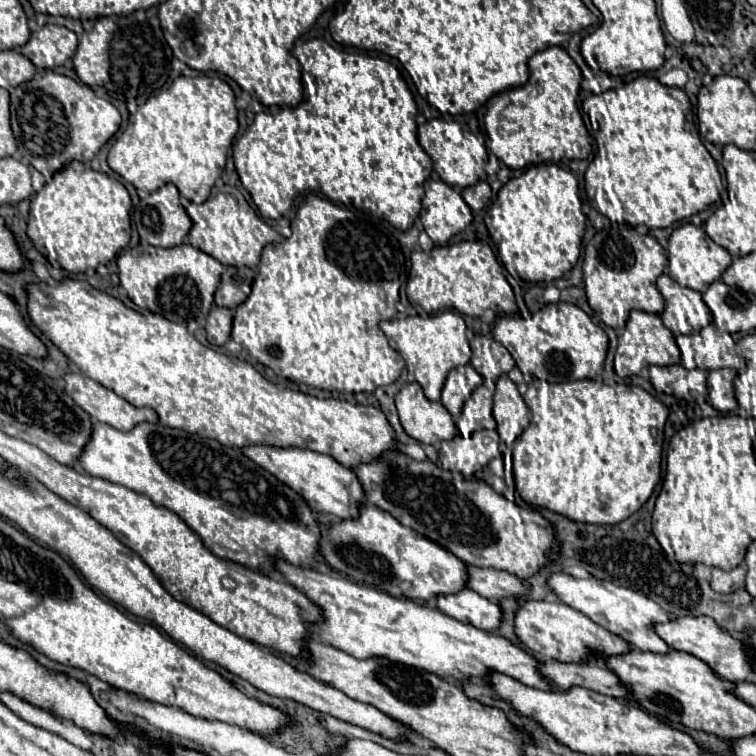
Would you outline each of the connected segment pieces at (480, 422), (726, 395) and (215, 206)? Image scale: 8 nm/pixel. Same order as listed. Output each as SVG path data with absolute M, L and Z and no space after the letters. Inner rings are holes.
M481 386L472 393L471 398L465 402L462 412L456 421L456 426L460 434L467 436L481 429L494 430L497 427L492 415L493 392L486 386Z
M723 368L723 370L711 370L707 376L709 398L713 408L717 408L719 412L731 412L737 408L737 398L733 392L735 374L737 374L735 370Z
M219 182L213 186L211 196L203 204L187 204L187 214L193 220L191 232L189 232L189 242L197 246L199 250L205 250L207 254L213 254L219 262L225 262L225 266L249 266L255 268L259 264L259 256L265 244L279 244L283 236L275 232L269 224L265 224L255 210L247 204L243 194Z

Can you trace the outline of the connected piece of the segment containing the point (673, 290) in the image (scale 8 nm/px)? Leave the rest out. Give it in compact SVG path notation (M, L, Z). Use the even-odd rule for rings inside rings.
M663 274L657 278L657 288L665 298L665 312L661 314L663 324L677 334L695 334L711 324L711 310L703 302L701 294L677 284L671 276Z

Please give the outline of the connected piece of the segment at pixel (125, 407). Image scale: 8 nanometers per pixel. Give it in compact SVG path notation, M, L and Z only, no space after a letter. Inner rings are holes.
M71 372L65 376L65 392L77 402L77 406L89 412L91 418L123 432L141 422L159 422L153 408L135 408L113 390L101 386L81 372Z

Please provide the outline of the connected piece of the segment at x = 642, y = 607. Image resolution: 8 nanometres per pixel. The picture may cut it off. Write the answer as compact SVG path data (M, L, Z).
M553 574L549 578L549 586L563 600L563 604L583 612L605 630L627 640L633 648L649 650L653 654L667 654L671 650L669 644L655 632L655 624L669 622L671 616L647 596L641 596L623 586L615 586L613 582L607 582L607 580L581 580L569 574Z

